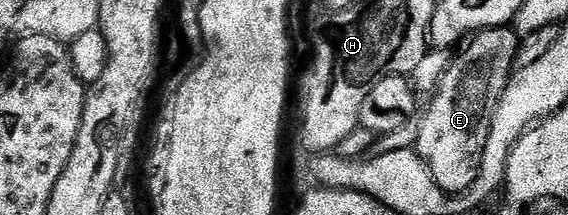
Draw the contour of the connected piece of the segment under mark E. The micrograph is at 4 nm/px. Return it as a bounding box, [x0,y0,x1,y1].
[416,27,519,195]

